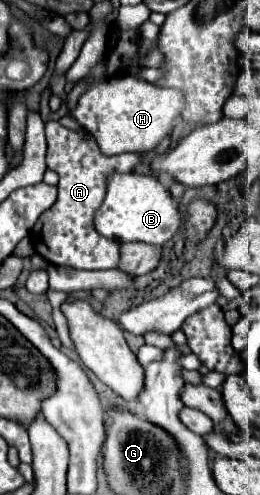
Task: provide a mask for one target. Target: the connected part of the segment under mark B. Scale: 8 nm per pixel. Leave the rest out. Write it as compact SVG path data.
M114 175L108 181L108 193L102 207L96 211L94 225L100 235L116 239L120 243L128 241L144 241L152 245L164 245L168 239L178 233L184 223L184 215L172 193L150 175Z

